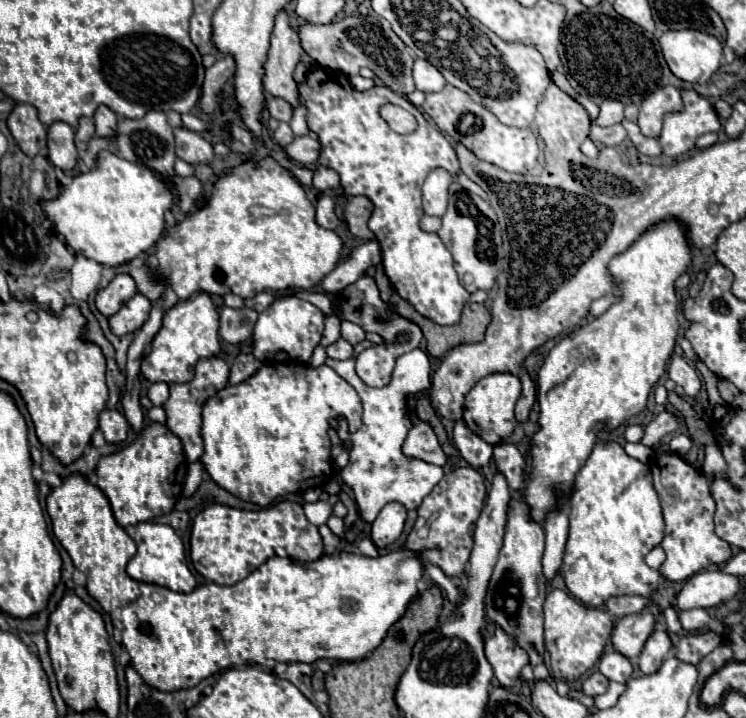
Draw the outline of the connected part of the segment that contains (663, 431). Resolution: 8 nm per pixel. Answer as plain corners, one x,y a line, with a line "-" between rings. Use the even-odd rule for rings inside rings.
662,410
648,426
646,426
646,432
644,432
644,438
642,438
642,444
646,446
656,446
662,436
670,434
670,432
676,432
682,424
682,418
678,414
674,414
672,410

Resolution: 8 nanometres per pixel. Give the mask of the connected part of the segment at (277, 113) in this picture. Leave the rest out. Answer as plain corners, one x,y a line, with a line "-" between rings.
266,96
266,108
270,112
272,118
280,120
280,122
290,122
292,118
292,106
288,102
284,102
282,98
274,98
274,96

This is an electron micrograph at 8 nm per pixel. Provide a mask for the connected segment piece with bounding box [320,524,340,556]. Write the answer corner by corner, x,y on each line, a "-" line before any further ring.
326,524
320,526
320,536
322,536
322,540
324,540
324,554
326,554
326,556
334,554
336,548
338,548
338,544
340,544
340,538
338,538
336,534
332,534

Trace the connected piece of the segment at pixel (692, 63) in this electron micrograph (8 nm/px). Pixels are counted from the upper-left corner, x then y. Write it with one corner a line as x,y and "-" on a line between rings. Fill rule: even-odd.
670,30
660,36
660,48
672,74
676,74
680,80
698,82
698,84
706,84
710,76
720,68
722,46
724,44
716,36
700,30

